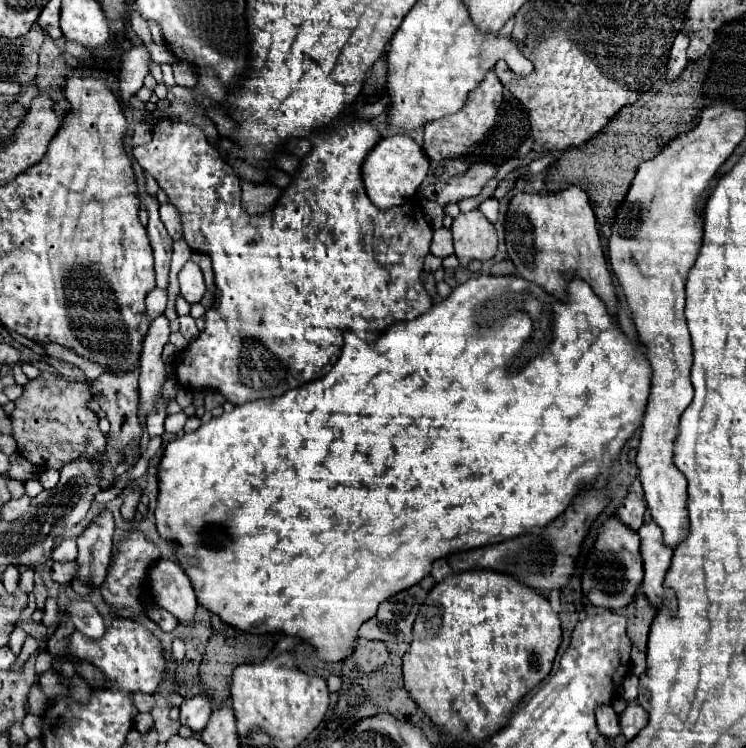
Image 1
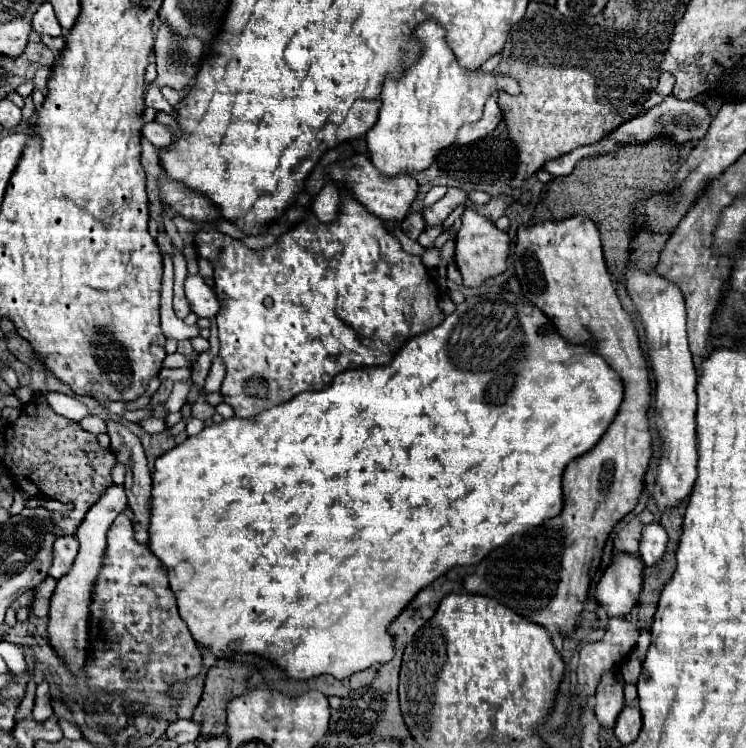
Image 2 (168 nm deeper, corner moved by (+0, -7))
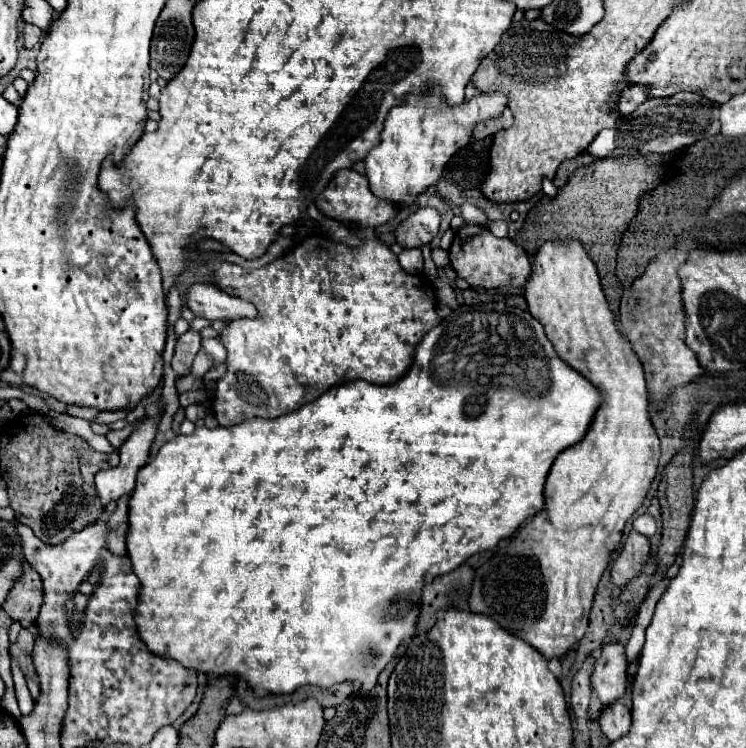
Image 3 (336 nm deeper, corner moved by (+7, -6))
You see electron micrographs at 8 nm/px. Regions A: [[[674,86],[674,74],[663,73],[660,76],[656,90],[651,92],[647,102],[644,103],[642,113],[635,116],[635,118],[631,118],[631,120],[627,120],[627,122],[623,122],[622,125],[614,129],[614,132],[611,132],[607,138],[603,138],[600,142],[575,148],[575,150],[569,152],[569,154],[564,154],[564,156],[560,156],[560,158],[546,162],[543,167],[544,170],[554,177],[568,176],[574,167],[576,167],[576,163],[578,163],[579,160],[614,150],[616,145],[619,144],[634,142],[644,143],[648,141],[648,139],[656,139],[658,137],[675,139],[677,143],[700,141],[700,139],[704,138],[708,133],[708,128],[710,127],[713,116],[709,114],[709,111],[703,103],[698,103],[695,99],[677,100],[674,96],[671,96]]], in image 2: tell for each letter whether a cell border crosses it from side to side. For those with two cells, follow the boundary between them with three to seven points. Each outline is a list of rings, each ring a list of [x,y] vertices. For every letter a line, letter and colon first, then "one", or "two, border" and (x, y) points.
A: two, border (670, 95), (667, 95), (643, 112)

